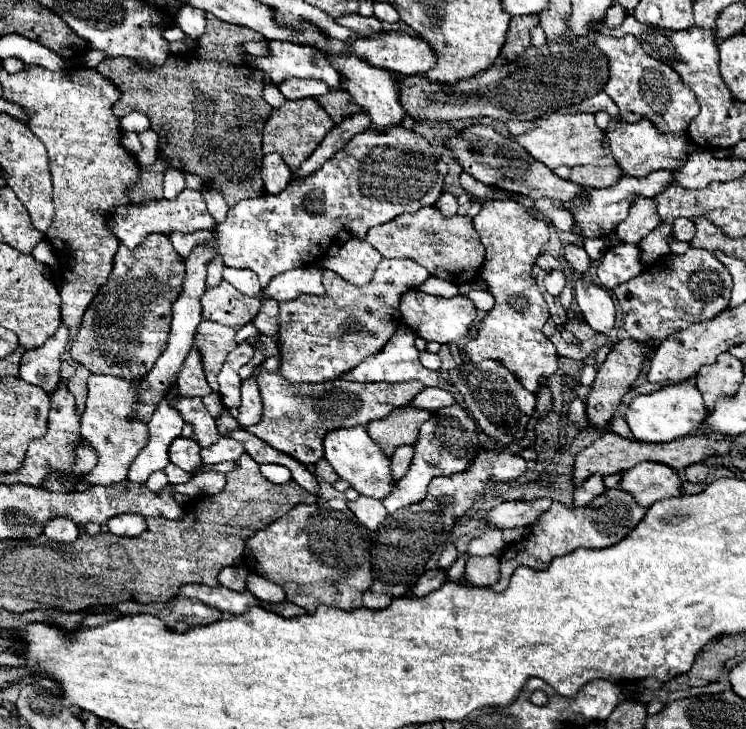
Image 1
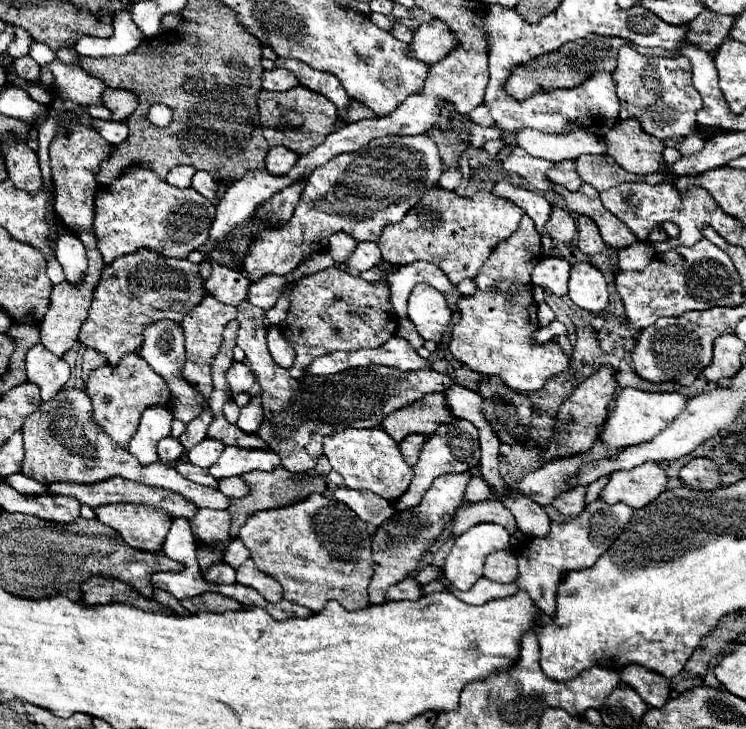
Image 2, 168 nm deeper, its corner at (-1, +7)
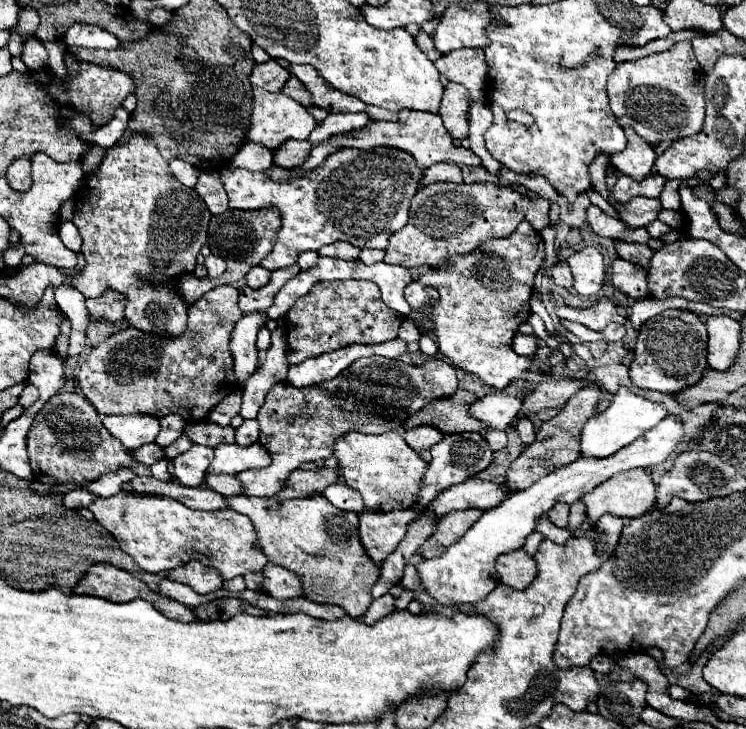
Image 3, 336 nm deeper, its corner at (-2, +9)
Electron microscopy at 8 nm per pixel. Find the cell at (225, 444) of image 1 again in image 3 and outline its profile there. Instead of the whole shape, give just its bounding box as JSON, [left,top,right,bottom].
[172,445,214,487]

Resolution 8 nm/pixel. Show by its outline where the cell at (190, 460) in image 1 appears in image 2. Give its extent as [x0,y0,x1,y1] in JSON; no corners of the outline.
[157,437,187,463]

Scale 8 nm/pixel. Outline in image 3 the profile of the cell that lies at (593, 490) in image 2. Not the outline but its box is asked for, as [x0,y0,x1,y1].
[568,501,586,535]

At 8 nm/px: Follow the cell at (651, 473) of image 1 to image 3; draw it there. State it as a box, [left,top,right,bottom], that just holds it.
[580,469,656,525]

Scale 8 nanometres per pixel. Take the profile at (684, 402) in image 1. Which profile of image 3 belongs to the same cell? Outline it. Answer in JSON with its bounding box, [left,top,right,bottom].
[580,387,666,459]

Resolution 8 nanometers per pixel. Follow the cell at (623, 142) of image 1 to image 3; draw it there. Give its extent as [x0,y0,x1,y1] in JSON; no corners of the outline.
[610,129,656,181]

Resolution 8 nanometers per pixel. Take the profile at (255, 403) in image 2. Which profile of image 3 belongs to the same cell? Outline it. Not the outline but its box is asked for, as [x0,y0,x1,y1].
[236,419,258,447]

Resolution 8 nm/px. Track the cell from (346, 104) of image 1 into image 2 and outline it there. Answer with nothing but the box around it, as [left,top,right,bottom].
[343,101,375,123]

